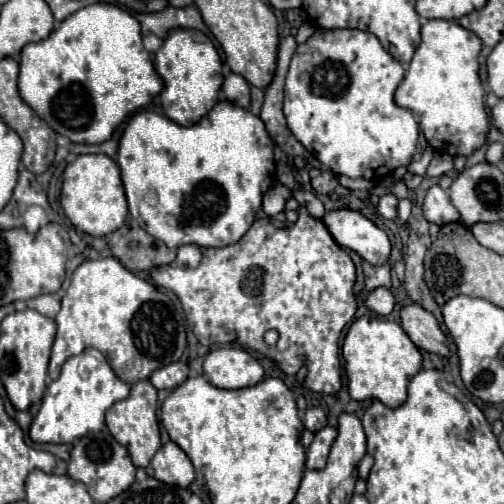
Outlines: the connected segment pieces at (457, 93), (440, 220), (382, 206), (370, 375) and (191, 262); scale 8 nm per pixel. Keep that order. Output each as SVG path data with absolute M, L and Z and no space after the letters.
M429 20L421 28L421 44L409 64L409 70L395 92L395 104L413 112L423 130L429 146L443 150L451 156L471 156L477 148L485 146L491 128L491 114L485 104L485 90L479 78L479 52L481 40L471 30L465 30L457 22Z
M431 186L427 190L425 202L423 202L423 214L429 222L433 222L437 226L451 224L451 222L459 220L459 212L451 204L449 194L445 190L441 190L441 186Z
M385 194L385 196L381 196L381 200L379 200L377 212L379 212L383 218L393 220L393 218L397 216L397 204L399 204L399 200L397 200L393 194Z
M363 316L355 320L343 342L345 372L349 378L349 394L353 400L377 398L389 408L397 408L407 400L407 384L421 370L423 356L397 322L385 318Z
M187 244L187 246L177 248L175 264L181 268L195 268L201 262L201 258L203 258L203 250L195 244Z

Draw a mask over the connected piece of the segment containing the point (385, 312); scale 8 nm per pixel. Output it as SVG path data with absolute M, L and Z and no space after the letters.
M375 288L367 296L367 308L377 312L379 316L389 316L393 306L395 306L395 298L393 298L393 294L387 288Z

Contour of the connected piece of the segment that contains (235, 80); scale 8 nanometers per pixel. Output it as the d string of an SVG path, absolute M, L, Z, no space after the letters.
M229 74L225 76L225 82L223 82L223 94L229 102L235 102L237 106L243 106L243 108L249 108L251 104L251 88L247 84L247 80L239 74Z

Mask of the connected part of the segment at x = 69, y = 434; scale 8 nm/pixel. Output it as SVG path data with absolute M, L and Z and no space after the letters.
M87 348L79 356L71 356L63 364L59 378L47 386L29 436L36 443L69 444L75 438L83 438L83 434L99 432L105 426L105 412L115 402L127 398L129 390L131 386L115 376L105 356L95 348Z

